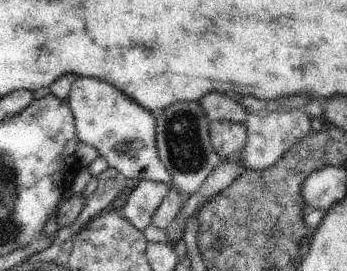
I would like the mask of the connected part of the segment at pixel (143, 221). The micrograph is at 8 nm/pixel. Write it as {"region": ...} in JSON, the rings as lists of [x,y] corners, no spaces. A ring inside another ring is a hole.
{"region":[[[141,180],[119,213],[123,213],[124,218],[127,218],[138,230],[143,231],[151,224],[151,218],[169,188],[164,183]]]}

